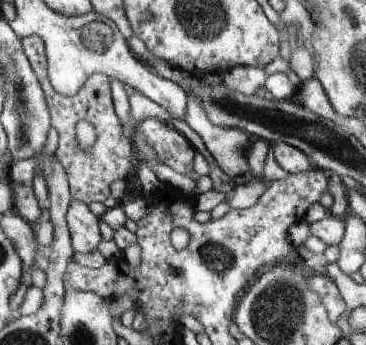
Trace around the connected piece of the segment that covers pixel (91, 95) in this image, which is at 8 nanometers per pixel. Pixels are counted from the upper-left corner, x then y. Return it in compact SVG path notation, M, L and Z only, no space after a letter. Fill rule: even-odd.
M27 36L22 40L24 51L44 88L51 111L51 124L58 131L56 157L70 173L73 199L81 199L86 203L99 201L103 204L112 195L110 193L112 183L125 181L134 169L135 144L125 134L124 123L114 111L114 99L112 99L112 87L110 87L112 78L106 74L92 74L77 94L62 95L56 91L48 76L47 51L43 38ZM82 120L90 121L97 131L98 139L91 150L83 150L77 136L77 125Z

